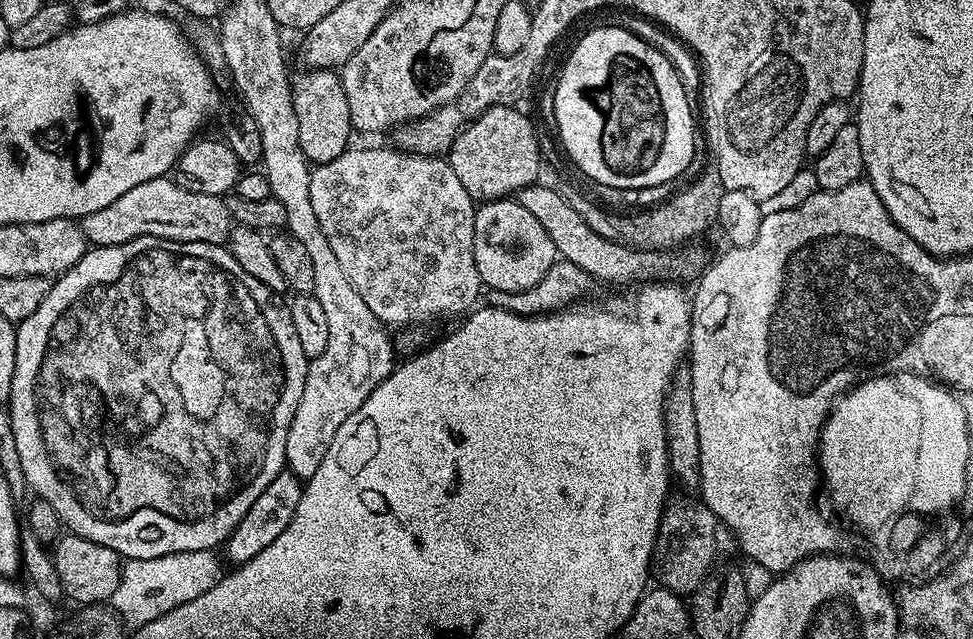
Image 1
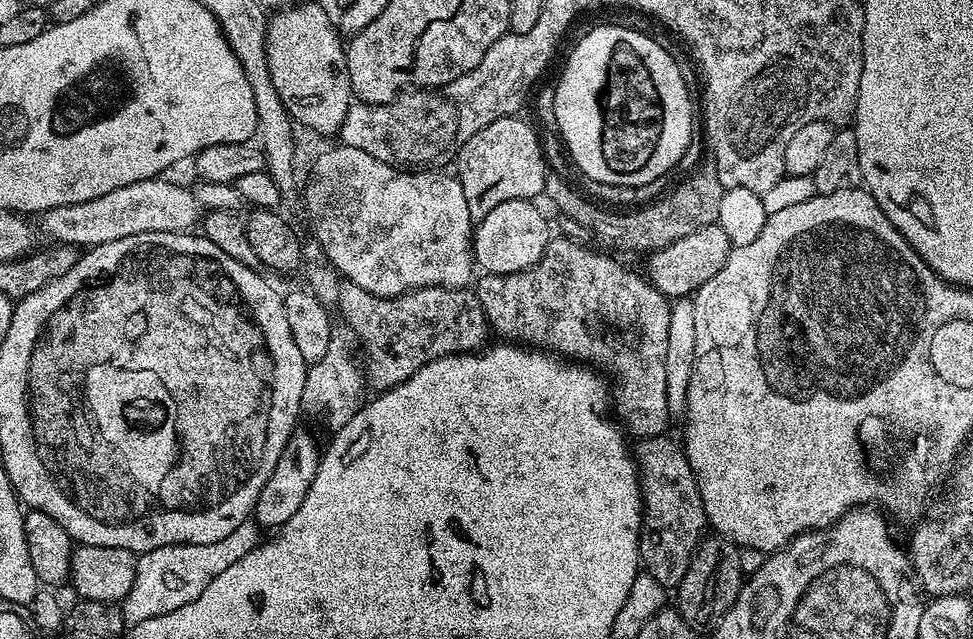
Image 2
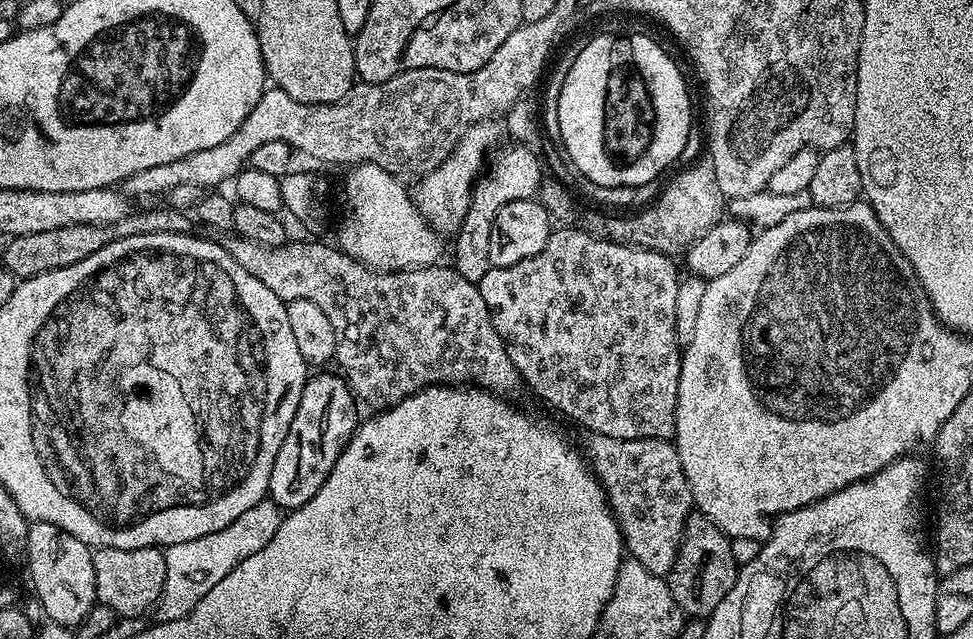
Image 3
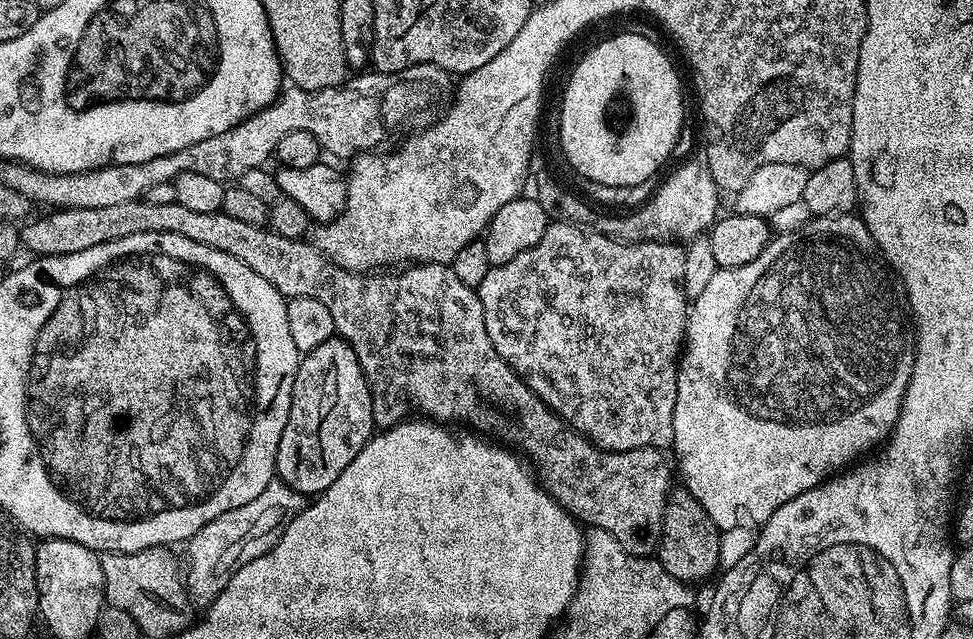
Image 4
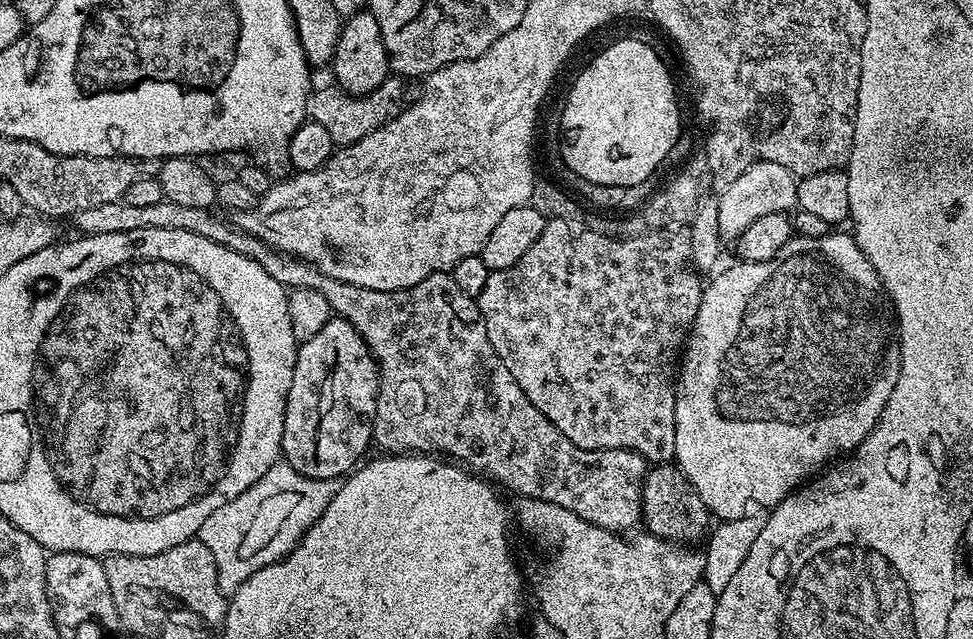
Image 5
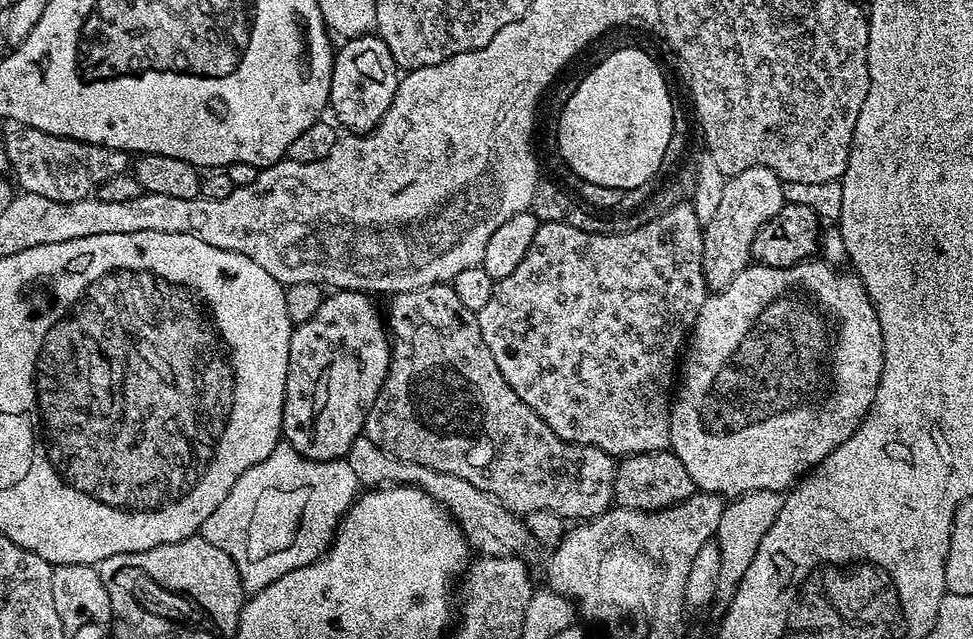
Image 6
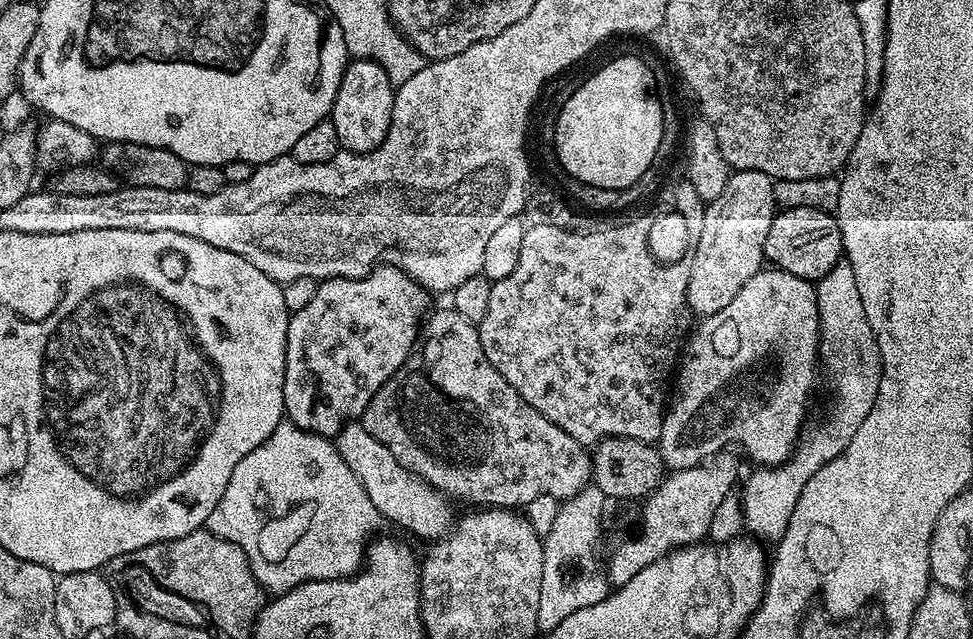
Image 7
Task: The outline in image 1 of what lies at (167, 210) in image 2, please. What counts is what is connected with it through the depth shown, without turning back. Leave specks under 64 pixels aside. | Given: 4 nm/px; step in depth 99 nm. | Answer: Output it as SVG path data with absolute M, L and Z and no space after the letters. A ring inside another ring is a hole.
M161 178L142 182L142 186L134 186L134 190L126 190L126 194L110 202L110 206L83 217L82 227L89 245L97 248L125 244L143 236L223 245L234 227L234 221L221 197L194 194L194 190L186 190L175 179Z

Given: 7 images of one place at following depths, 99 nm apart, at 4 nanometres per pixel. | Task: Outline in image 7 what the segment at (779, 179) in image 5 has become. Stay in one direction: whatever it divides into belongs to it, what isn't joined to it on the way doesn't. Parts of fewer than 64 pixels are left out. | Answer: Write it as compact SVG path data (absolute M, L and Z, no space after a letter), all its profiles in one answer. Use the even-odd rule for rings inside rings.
M758 170L733 171L726 190L722 190L718 198L707 201L688 287L688 306L695 315L697 312L697 317L718 314L718 310L723 310L734 299L734 294L765 267L766 234L778 211L772 181L771 176Z

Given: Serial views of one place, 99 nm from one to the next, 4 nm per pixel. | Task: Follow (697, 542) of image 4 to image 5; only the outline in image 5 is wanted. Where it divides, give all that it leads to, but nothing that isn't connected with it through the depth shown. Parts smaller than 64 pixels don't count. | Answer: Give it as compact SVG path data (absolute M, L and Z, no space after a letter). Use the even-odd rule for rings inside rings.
M675 463L657 464L649 467L642 486L642 506L640 507L642 524L651 535L692 546L705 539L710 523L710 510L705 507L698 490L679 466Z

